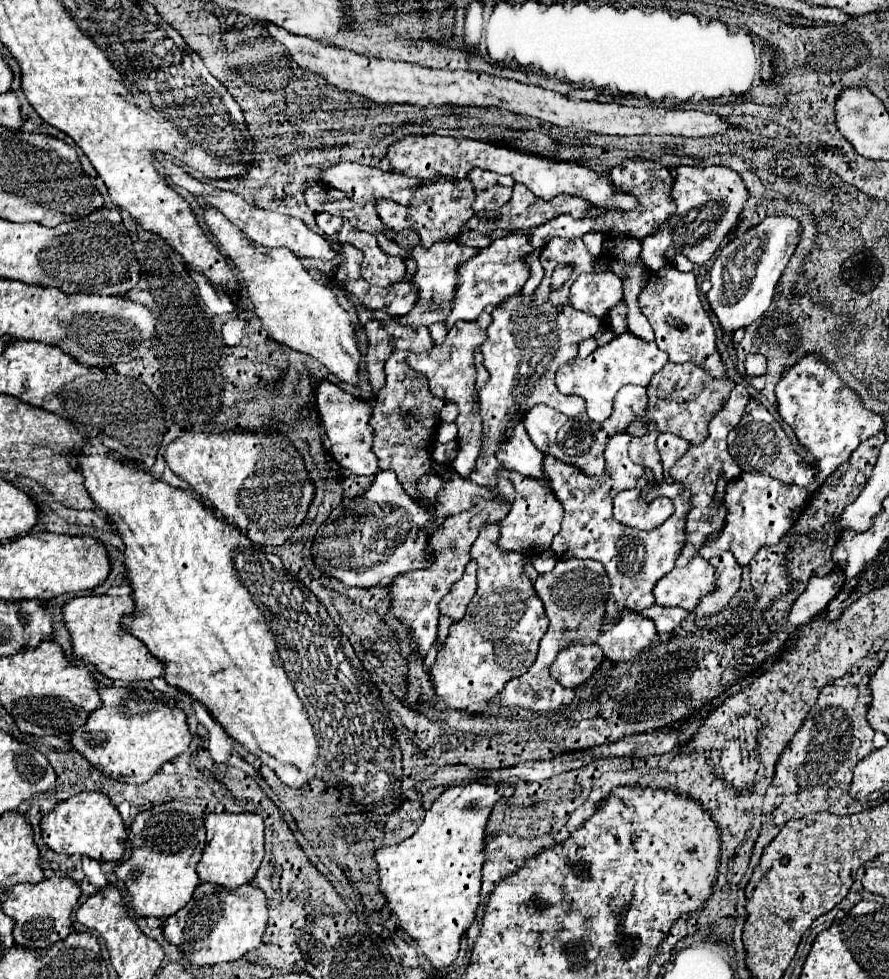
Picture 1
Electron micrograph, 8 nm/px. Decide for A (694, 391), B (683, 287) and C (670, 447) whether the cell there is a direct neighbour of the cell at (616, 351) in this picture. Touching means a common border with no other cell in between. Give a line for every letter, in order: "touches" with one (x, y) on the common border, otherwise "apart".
A: touches (656, 372)
B: touches (662, 350)
C: apart

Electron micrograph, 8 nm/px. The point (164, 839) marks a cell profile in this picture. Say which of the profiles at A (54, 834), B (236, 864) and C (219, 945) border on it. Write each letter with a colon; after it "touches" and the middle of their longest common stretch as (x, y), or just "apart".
A: touches (127, 837)
B: touches (203, 848)
C: touches (185, 904)

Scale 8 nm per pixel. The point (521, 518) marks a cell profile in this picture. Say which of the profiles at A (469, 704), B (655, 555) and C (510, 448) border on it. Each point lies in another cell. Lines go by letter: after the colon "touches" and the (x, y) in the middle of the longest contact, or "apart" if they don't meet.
A: touches (508, 550)
B: touches (563, 514)
C: touches (522, 473)

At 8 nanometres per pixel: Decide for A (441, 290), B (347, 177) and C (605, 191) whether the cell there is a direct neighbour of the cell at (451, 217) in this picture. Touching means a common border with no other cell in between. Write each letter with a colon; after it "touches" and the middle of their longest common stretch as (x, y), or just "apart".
A: touches (436, 242)
B: touches (399, 202)
C: touches (443, 175)

